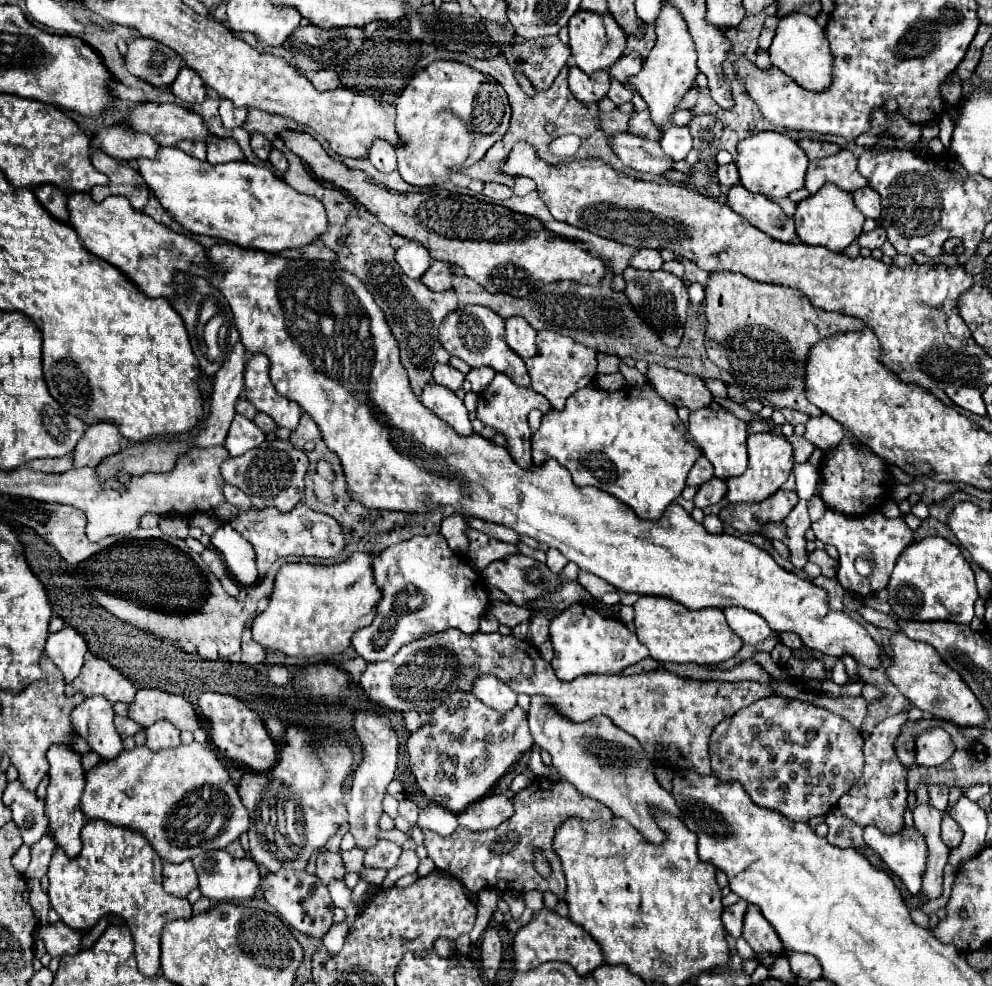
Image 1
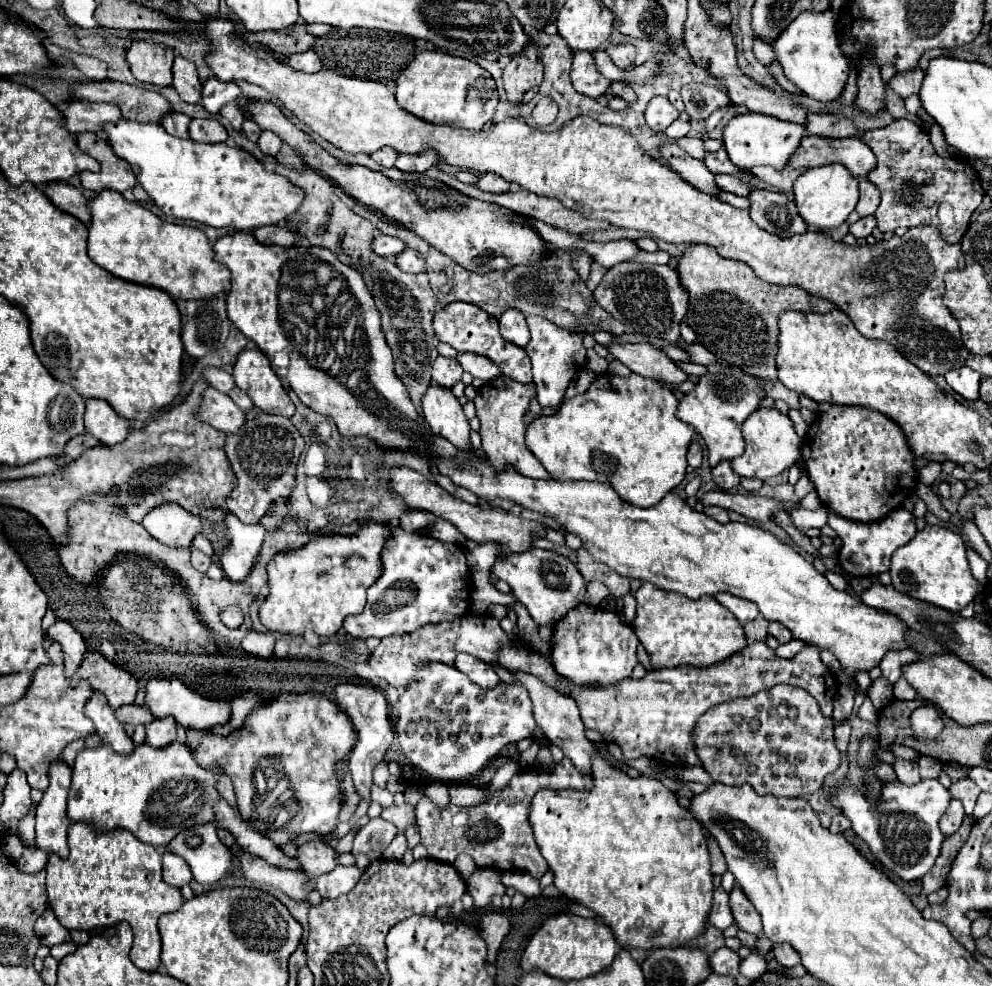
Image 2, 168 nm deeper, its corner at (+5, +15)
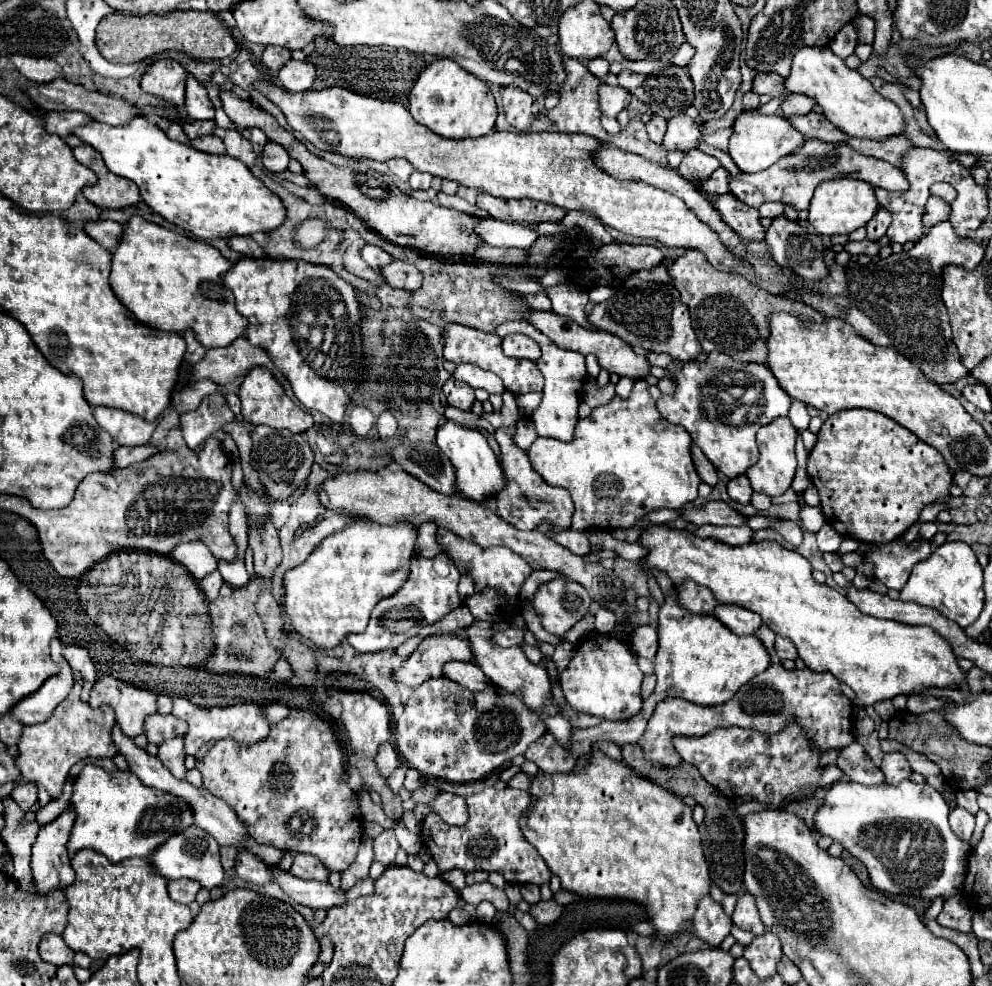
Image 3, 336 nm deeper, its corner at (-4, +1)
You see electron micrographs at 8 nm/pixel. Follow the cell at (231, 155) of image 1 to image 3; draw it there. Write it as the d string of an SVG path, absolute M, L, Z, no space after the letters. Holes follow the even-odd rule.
M215 134L195 138L195 140L191 140L191 146L193 146L195 150L207 152L207 154L225 154L225 152L227 152L223 140L221 140L219 136L215 136Z

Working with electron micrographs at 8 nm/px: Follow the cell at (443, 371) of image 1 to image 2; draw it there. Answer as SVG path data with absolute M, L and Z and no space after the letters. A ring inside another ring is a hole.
M438 356L432 366L432 380L436 380L440 386L452 388L462 378L462 366L456 358L444 358Z

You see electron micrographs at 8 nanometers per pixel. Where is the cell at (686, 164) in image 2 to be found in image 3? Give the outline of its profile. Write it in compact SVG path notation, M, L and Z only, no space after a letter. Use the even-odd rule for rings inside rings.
M705 190L699 192L713 204L723 222L729 224L739 236L743 236L745 240L763 240L765 228L759 224L757 208L747 206L729 192L727 194L705 194Z

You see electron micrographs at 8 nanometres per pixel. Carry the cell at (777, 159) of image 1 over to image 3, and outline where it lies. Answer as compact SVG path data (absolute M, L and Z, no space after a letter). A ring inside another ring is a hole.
M741 112L733 124L729 138L729 156L741 168L741 172L761 172L773 166L777 160L793 154L803 146L805 138L783 116L761 116L755 112Z

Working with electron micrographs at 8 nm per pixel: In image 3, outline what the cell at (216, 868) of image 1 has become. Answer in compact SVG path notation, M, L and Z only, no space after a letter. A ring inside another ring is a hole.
M191 826L191 830L183 830L183 834L175 834L175 838L169 838L165 846L159 846L159 850L151 856L151 864L167 880L191 878L197 880L207 890L219 886L225 878L225 870L219 858L219 844L211 834L207 834L199 826Z

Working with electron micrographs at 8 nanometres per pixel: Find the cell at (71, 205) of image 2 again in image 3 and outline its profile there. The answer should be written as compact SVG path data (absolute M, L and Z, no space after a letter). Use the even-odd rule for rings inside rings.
M83 220L83 228L93 240L97 240L107 250L113 250L115 242L119 242L123 234L123 226L111 220Z

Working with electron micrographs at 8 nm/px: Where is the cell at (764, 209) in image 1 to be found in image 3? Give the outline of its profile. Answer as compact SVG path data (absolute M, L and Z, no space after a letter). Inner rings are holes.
M777 216L765 232L765 242L779 266L787 266L811 280L825 278L823 242L803 224L793 222L787 216Z

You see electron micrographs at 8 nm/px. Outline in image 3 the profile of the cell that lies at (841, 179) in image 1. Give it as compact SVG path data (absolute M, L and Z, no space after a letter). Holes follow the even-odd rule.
M805 140L803 150L797 150L795 154L791 154L791 158L783 158L783 162L775 162L775 166L771 166L769 170L763 170L759 174L741 174L741 176L731 176L731 194L735 194L737 198L741 198L745 204L759 208L763 202L775 200L775 202L787 202L791 206L795 206L797 210L807 208L809 200L813 196L815 188L809 188L811 180L813 186L823 182L823 180L831 180L831 178L857 178L863 180L871 186L879 186L885 190L893 190L893 192L903 192L907 190L907 180L903 178L903 172L895 166L891 166L889 162L871 158L871 156L863 156L855 150L851 150L845 142L821 142L821 140Z

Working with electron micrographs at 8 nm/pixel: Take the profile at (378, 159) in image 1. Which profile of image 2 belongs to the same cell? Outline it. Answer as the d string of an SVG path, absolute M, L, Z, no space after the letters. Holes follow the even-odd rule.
M382 148L382 150L374 152L370 158L372 158L376 164L384 166L384 168L392 168L394 162L396 162L396 158L398 158L398 152L394 152L392 148Z

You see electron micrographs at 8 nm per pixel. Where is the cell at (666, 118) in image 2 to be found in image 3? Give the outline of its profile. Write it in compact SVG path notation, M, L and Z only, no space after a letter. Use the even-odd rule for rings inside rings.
M681 112L667 120L663 148L665 150L691 150L697 146L699 138L701 138L701 132L697 128L697 122L689 118L685 112Z

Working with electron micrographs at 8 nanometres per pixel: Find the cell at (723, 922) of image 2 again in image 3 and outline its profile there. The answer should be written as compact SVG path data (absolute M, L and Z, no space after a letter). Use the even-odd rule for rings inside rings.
M709 896L699 902L691 928L695 936L703 938L707 944L717 948L723 942L723 938L731 934L731 928L733 928L733 920L723 912L719 902L715 902Z

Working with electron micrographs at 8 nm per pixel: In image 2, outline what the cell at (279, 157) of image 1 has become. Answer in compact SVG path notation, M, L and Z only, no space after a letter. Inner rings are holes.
M262 132L258 138L258 146L266 156L276 156L276 152L282 146L282 140L274 132Z

